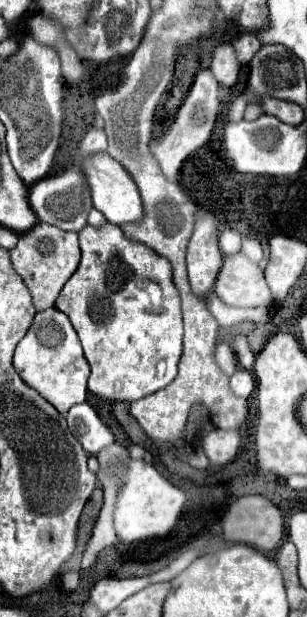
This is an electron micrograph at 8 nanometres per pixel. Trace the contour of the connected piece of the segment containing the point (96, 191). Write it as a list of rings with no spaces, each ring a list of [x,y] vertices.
[[[106,153],[90,155],[82,163],[84,163],[82,171],[84,171],[84,175],[86,175],[88,183],[90,183],[94,207],[114,225],[140,223],[142,217],[144,217],[144,207],[142,207],[142,199],[140,199],[140,191],[138,191],[134,179],[130,177],[130,173],[116,159],[112,159]]]

